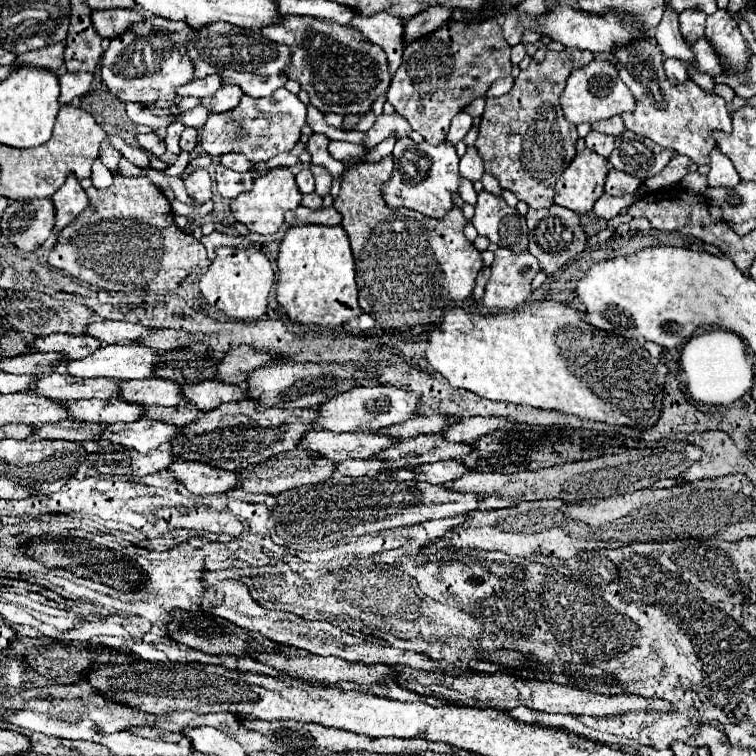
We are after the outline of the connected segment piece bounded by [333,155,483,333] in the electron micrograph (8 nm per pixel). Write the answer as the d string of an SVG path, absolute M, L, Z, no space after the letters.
M387 155L381 161L359 161L351 169L343 173L341 191L333 203L333 207L343 215L343 229L349 235L351 251L355 257L357 271L357 287L359 287L359 305L365 313L373 315L375 321L389 333L393 331L409 331L417 325L433 325L433 311L437 307L447 307L447 301L463 301L473 293L475 277L483 267L481 253L467 241L463 229L467 227L467 219L461 207L453 207L441 219L429 219L417 211L401 209L393 211L381 195L381 187L389 181L393 173L393 157Z

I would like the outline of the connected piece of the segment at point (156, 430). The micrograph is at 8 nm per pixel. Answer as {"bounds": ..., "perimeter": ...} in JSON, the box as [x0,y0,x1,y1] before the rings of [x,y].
{"bounds":[101,419,181,451],"perimeter":[[[139,419],[135,423],[107,425],[101,439],[119,443],[125,447],[133,447],[137,451],[153,451],[153,449],[159,449],[161,443],[171,443],[177,435],[181,435],[181,427],[173,423]]]}

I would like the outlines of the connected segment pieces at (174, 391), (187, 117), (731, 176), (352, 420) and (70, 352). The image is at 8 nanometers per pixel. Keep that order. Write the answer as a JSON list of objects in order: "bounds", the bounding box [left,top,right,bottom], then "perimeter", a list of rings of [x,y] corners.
[{"bounds":[121,379,185,405],"perimeter":[[[137,379],[137,381],[121,381],[121,393],[125,401],[139,403],[139,405],[179,405],[185,401],[185,395],[181,395],[181,385],[173,383],[169,379]]]},{"bounds":[179,105,209,129],"perimeter":[[[199,105],[199,107],[195,107],[193,111],[187,111],[187,113],[179,115],[179,121],[183,121],[183,123],[185,123],[185,125],[189,125],[189,127],[193,125],[193,127],[201,129],[201,127],[205,125],[207,117],[209,117],[209,111],[205,111],[205,109]]]},{"bounds":[707,149,741,189],"perimeter":[[[719,149],[711,151],[711,171],[707,179],[709,179],[709,187],[727,187],[727,189],[735,187],[741,181],[733,163]]]},{"bounds":[315,385,417,433],"perimeter":[[[375,385],[375,387],[355,387],[347,393],[335,395],[327,403],[319,407],[319,419],[315,421],[315,429],[329,429],[335,433],[341,431],[379,431],[389,425],[401,423],[409,417],[417,415],[417,395],[413,391],[397,389],[391,385]]]},{"bounds":[35,333,101,359],"perimeter":[[[55,333],[49,337],[39,337],[35,341],[35,351],[59,351],[67,359],[83,359],[97,349],[101,349],[101,341],[93,339],[91,335],[73,337],[73,335]]]}]

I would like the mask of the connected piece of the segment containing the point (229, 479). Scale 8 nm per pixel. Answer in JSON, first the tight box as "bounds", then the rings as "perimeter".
{"bounds":[171,461,241,495],"perimeter":[[[185,461],[181,465],[173,465],[171,471],[175,473],[175,479],[195,495],[219,495],[237,489],[241,485],[239,475],[235,471],[217,469],[197,461]]]}

